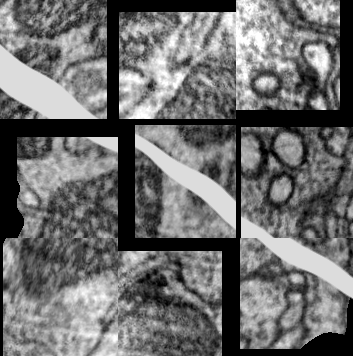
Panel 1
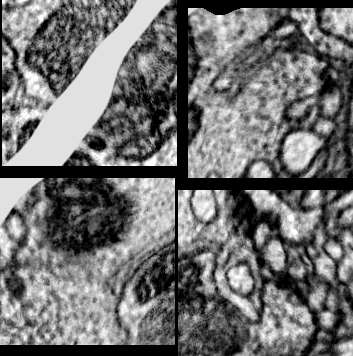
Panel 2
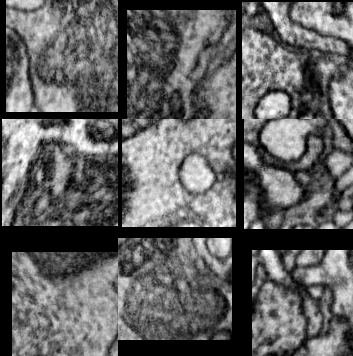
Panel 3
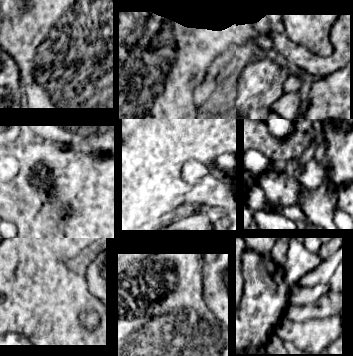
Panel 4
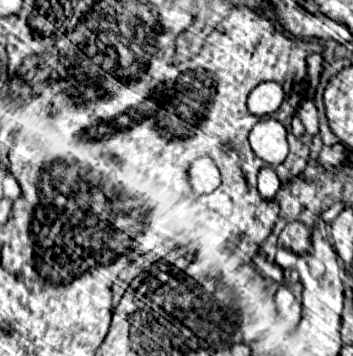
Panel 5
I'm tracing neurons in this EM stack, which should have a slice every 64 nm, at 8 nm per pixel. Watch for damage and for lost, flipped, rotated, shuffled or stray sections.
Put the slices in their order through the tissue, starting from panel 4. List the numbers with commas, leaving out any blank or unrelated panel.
4, 2, 3, 5, 1

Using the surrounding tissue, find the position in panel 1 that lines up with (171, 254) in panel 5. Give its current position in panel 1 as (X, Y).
(143, 275)

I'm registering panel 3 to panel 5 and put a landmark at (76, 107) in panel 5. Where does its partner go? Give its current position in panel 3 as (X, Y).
(94, 103)

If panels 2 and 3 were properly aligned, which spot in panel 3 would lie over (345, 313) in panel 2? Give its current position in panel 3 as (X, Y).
(346, 298)

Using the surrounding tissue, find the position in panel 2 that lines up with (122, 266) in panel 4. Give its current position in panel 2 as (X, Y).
(151, 248)

